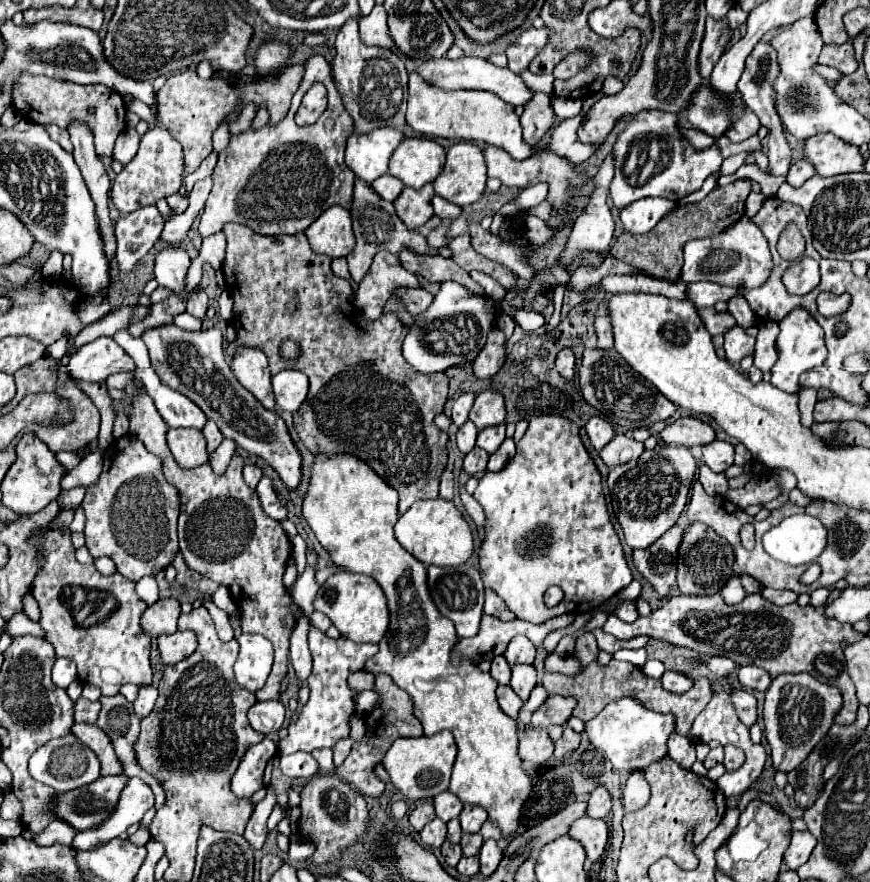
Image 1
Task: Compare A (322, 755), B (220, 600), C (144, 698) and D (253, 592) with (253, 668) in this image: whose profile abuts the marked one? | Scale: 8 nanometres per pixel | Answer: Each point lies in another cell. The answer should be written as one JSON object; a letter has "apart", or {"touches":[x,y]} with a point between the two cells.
{"A":"apart","B":"apart","C":"apart","D":{"touches":[259,634]}}

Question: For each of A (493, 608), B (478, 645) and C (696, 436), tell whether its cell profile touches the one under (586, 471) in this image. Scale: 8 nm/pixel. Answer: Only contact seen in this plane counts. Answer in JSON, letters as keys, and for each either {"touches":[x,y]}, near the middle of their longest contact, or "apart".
{"A":{"touches":[503,600]},"B":{"touches":[546,620]},"C":"apart"}

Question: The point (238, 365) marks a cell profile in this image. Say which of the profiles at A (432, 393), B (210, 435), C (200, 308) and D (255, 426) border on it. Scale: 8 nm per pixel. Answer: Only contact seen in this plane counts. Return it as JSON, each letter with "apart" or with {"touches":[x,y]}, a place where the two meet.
{"A":{"touches":[256,348]},"B":"apart","C":"apart","D":{"touches":[249,391]}}

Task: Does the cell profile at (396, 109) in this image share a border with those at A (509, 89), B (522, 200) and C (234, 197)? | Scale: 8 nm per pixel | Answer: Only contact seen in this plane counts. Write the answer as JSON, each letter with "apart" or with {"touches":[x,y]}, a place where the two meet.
{"A":{"touches":[404,65]},"B":"apart","C":{"touches":[343,104]}}

